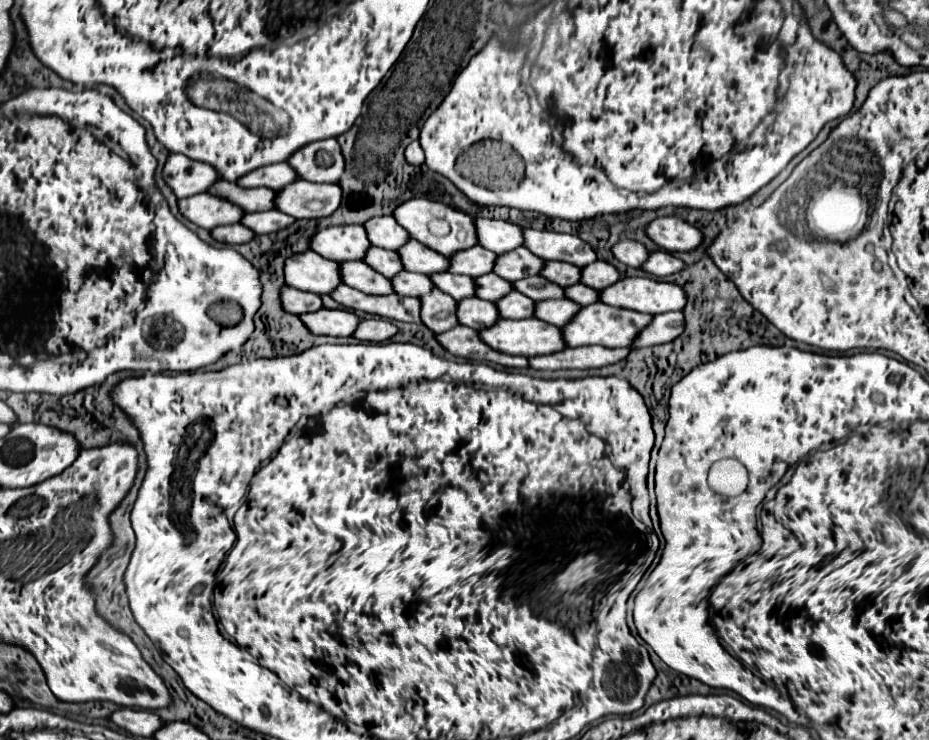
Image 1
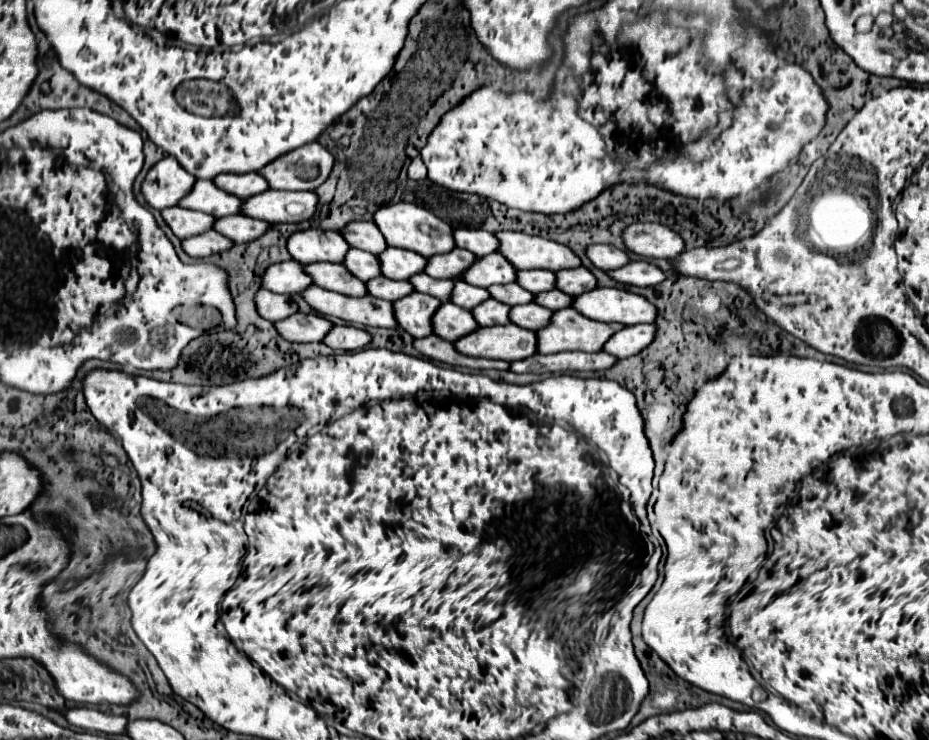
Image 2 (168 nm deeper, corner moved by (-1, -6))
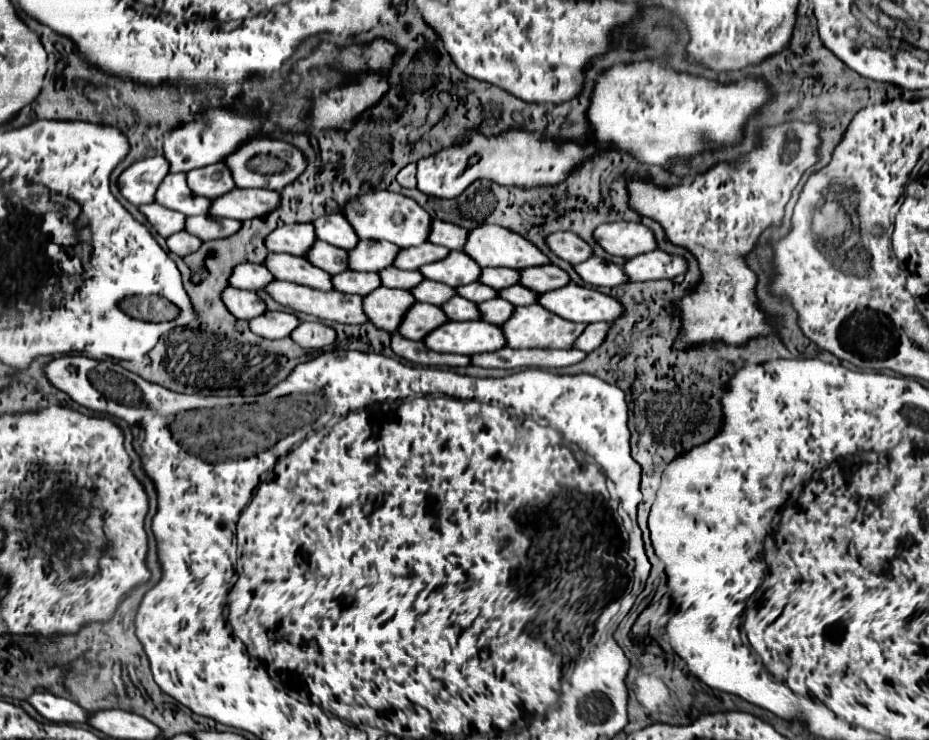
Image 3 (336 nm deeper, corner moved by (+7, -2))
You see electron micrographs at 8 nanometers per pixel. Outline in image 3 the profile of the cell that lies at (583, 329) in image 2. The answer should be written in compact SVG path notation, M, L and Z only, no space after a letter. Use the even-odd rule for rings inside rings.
M530 304L530 306L514 308L512 316L500 328L502 328L508 348L572 348L574 338L582 334L586 324L566 322L564 318L548 314L546 310L542 310L542 306Z

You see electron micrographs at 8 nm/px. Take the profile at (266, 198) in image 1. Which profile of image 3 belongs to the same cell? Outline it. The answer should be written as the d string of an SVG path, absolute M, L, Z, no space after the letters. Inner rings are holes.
M166 174L154 194L154 202L164 208L182 212L184 216L208 214L210 208L208 198L190 194L190 188L186 186L186 174Z

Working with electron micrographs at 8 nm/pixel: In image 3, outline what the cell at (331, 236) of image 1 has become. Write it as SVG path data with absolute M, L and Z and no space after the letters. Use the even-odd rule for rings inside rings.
M288 224L280 226L268 234L264 240L270 252L286 252L294 256L304 256L314 242L314 230L310 224Z

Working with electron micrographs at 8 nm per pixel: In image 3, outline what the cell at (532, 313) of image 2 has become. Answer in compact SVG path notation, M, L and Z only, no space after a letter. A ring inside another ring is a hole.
M494 298L494 300L480 302L478 310L480 310L480 318L484 322L492 322L492 324L500 326L502 322L506 322L506 318L510 318L514 308L510 306L510 302L502 300L502 298Z

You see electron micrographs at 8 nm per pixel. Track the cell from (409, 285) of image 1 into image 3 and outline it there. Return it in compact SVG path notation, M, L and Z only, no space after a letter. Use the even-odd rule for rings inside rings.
M352 270L332 276L332 286L338 292L344 290L376 290L380 286L378 274L354 274Z

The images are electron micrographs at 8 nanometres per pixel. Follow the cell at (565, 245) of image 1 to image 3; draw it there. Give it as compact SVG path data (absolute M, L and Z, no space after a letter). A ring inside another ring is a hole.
M478 226L470 230L462 252L480 268L506 266L522 270L526 266L540 266L548 262L532 242L502 226Z

